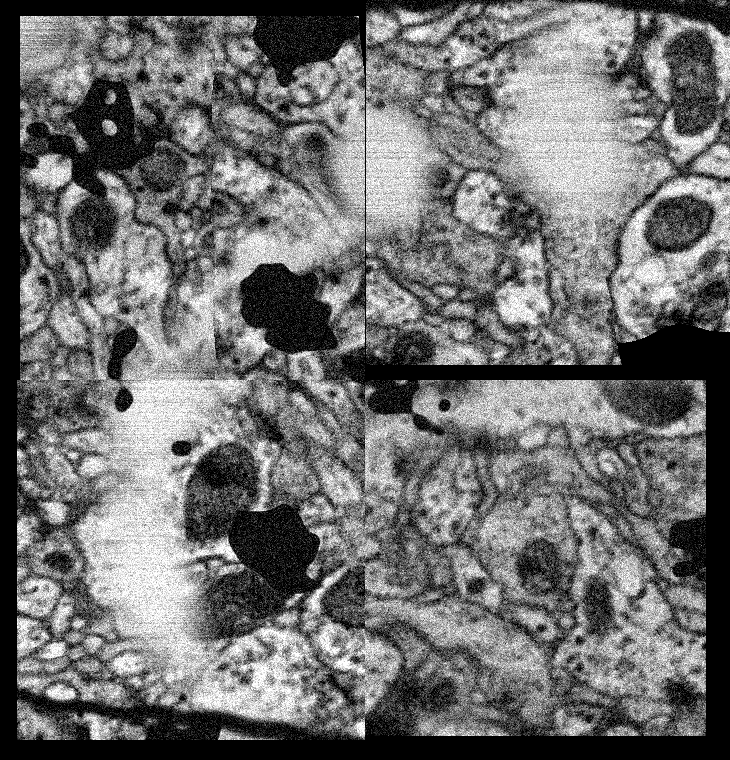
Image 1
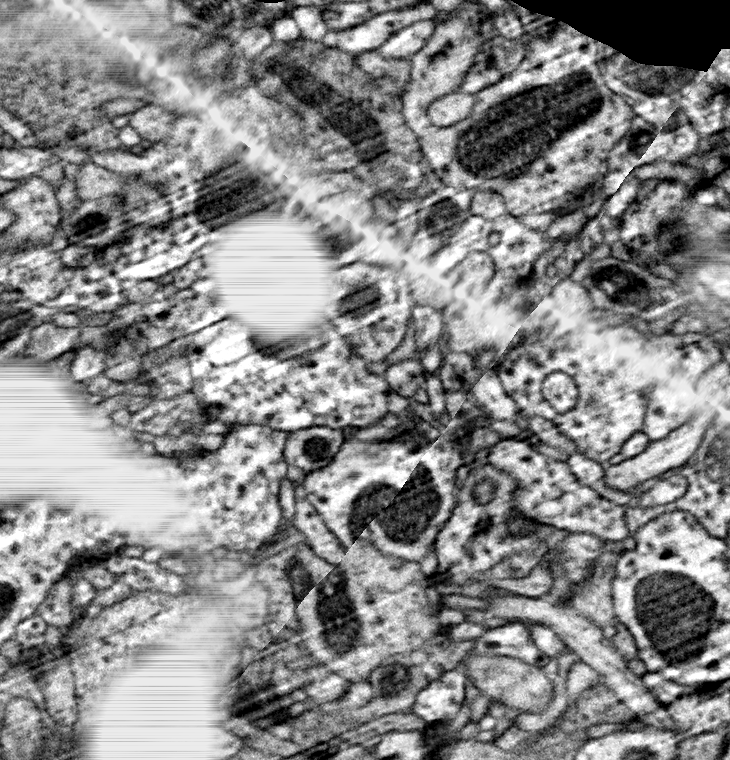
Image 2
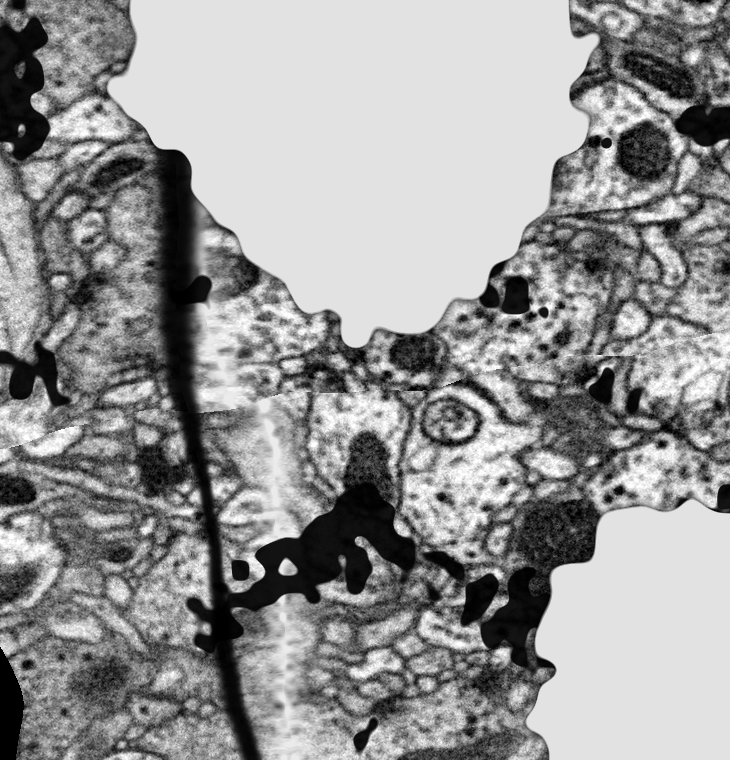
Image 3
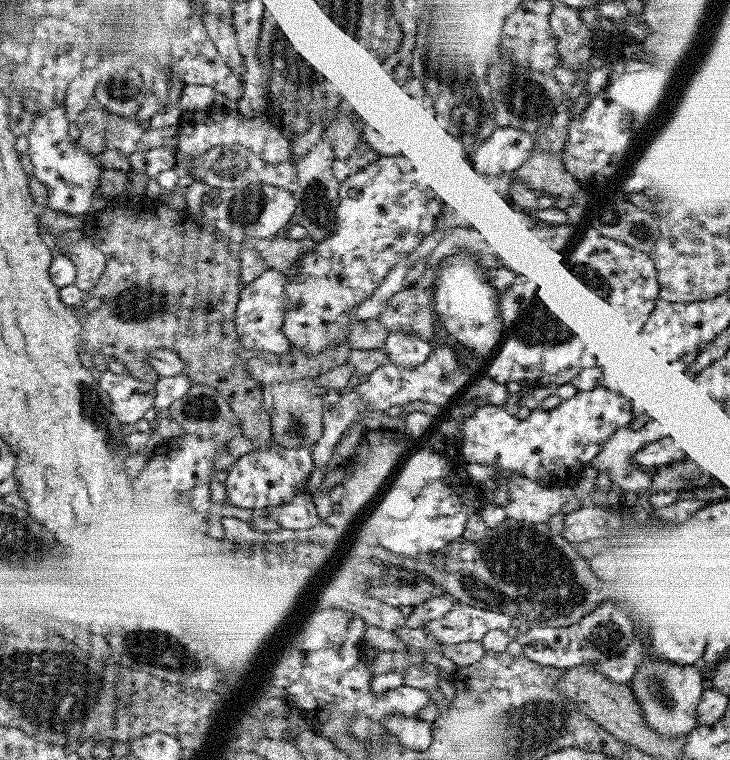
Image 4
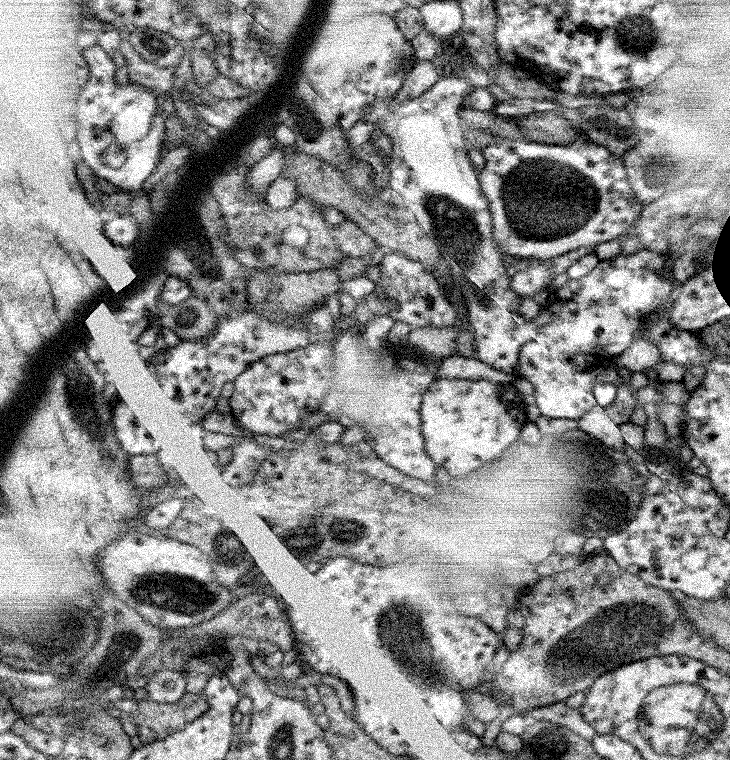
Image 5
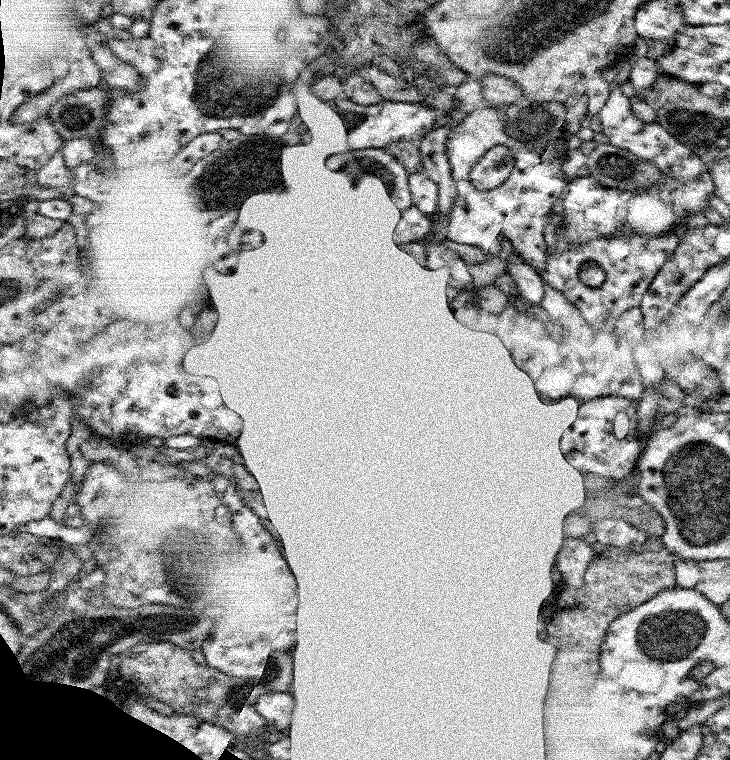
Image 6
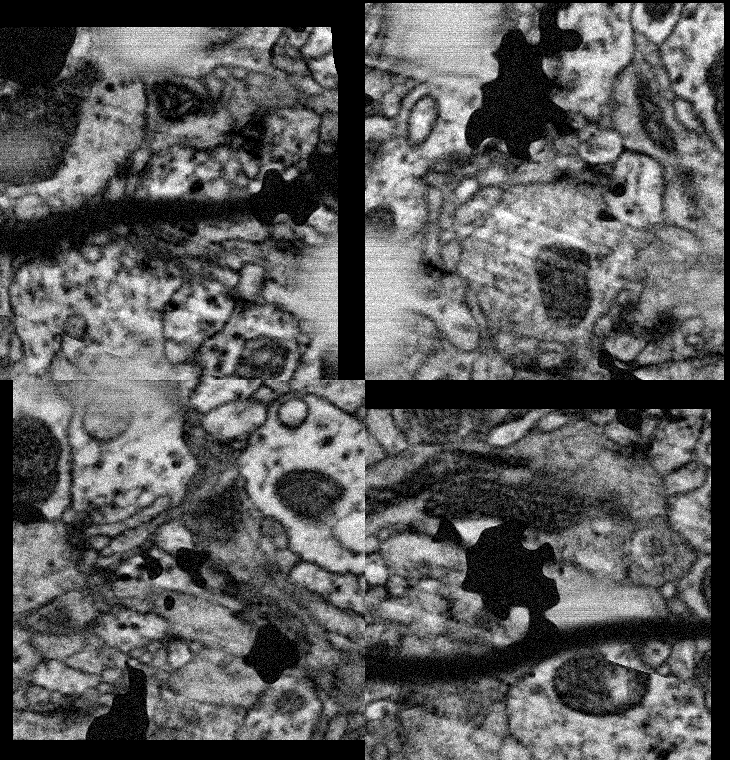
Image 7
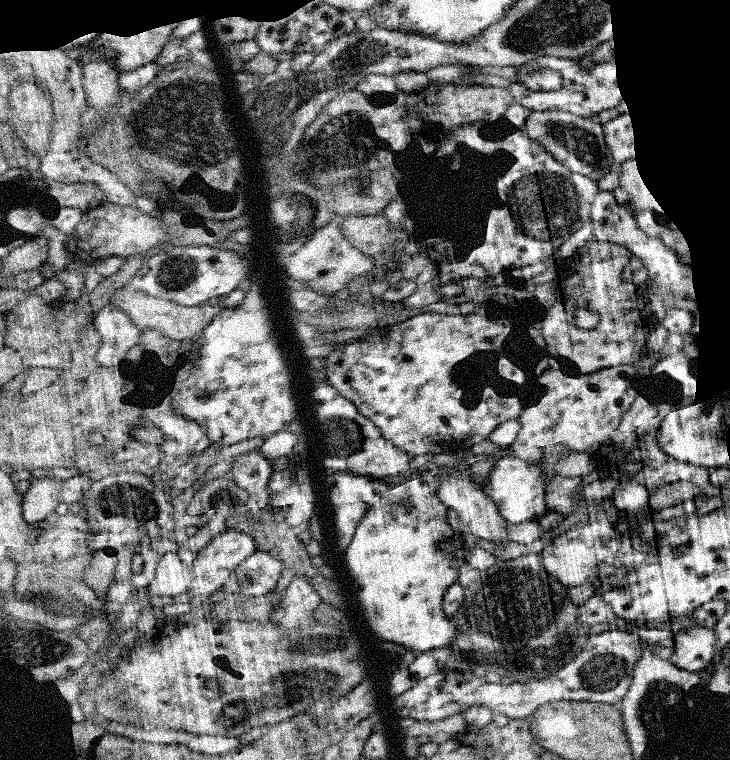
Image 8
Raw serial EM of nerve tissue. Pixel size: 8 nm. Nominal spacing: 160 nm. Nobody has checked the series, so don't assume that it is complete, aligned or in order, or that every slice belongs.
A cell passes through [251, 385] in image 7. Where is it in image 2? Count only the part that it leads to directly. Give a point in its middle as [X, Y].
[663, 455]

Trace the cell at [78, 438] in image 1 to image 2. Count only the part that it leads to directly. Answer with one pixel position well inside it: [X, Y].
[156, 124]

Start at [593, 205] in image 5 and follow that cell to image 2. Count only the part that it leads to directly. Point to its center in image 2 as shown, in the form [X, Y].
[614, 375]

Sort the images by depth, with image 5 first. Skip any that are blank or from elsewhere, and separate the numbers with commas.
5, 4, 8, 3, 7, 2, 6, 1

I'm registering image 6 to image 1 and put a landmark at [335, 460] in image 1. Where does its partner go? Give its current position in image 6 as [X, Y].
[348, 52]

